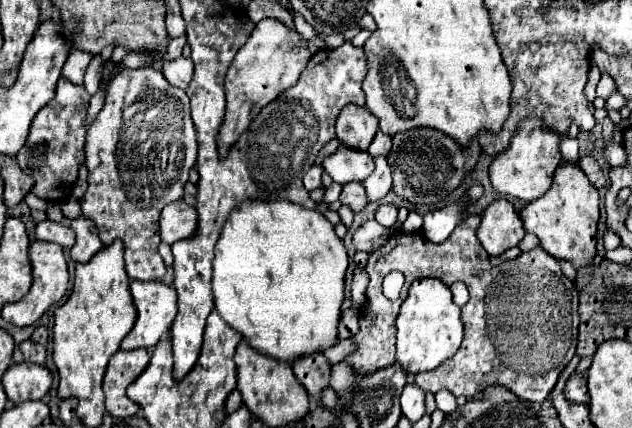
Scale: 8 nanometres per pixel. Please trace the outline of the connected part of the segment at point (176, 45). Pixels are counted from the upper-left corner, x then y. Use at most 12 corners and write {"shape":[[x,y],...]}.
{"shape":[[186,38],[170,40],[160,64],[164,66],[170,60],[182,54]]}

